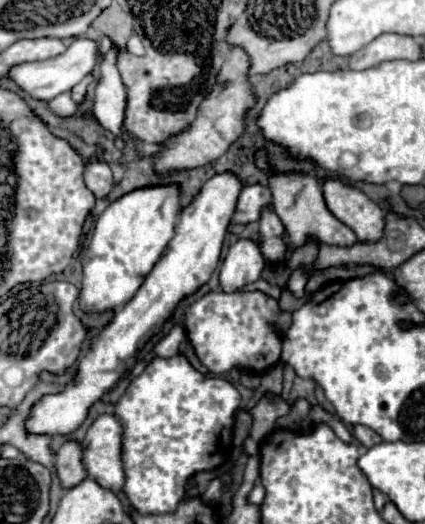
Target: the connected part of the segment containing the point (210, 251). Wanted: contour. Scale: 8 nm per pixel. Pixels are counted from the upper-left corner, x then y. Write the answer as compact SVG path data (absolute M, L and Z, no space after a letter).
M232 173L214 175L204 183L198 197L194 197L194 201L180 213L174 237L170 239L154 269L146 275L136 295L120 311L114 311L112 321L90 341L86 355L78 363L76 377L64 387L64 391L54 395L42 395L32 405L24 421L26 433L68 435L76 431L84 423L90 407L100 401L102 395L110 391L126 371L134 367L140 349L150 341L150 337L162 331L162 325L174 315L178 303L184 297L196 293L204 283L208 283L220 259L222 241L234 215L238 191L242 191L242 183Z

